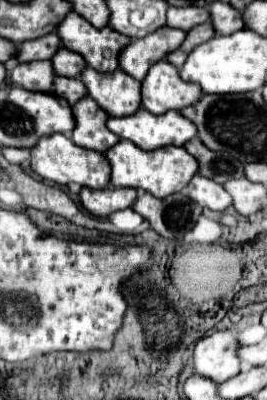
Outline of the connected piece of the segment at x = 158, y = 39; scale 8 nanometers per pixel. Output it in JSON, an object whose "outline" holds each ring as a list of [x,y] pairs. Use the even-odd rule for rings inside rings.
{"outline":[[[162,27],[152,35],[134,39],[120,53],[120,69],[132,75],[134,79],[142,81],[152,63],[164,59],[170,51],[174,51],[176,47],[180,47],[180,43],[184,43],[184,35],[186,33],[180,29]]]}

